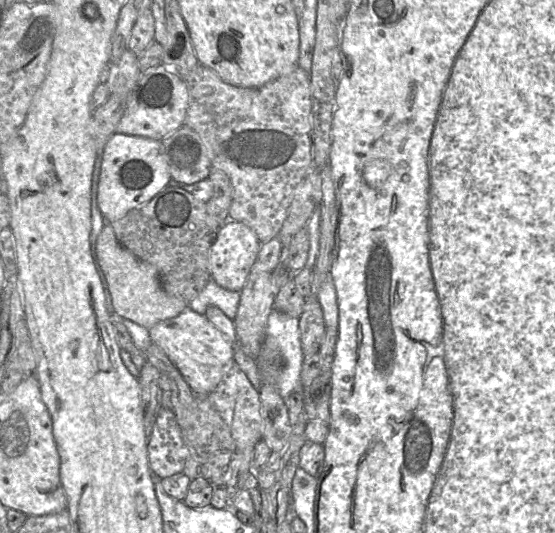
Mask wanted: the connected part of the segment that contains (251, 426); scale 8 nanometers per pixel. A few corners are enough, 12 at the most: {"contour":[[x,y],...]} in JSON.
{"contour":[[234,362],[208,399],[236,450],[262,439],[259,391]]}

